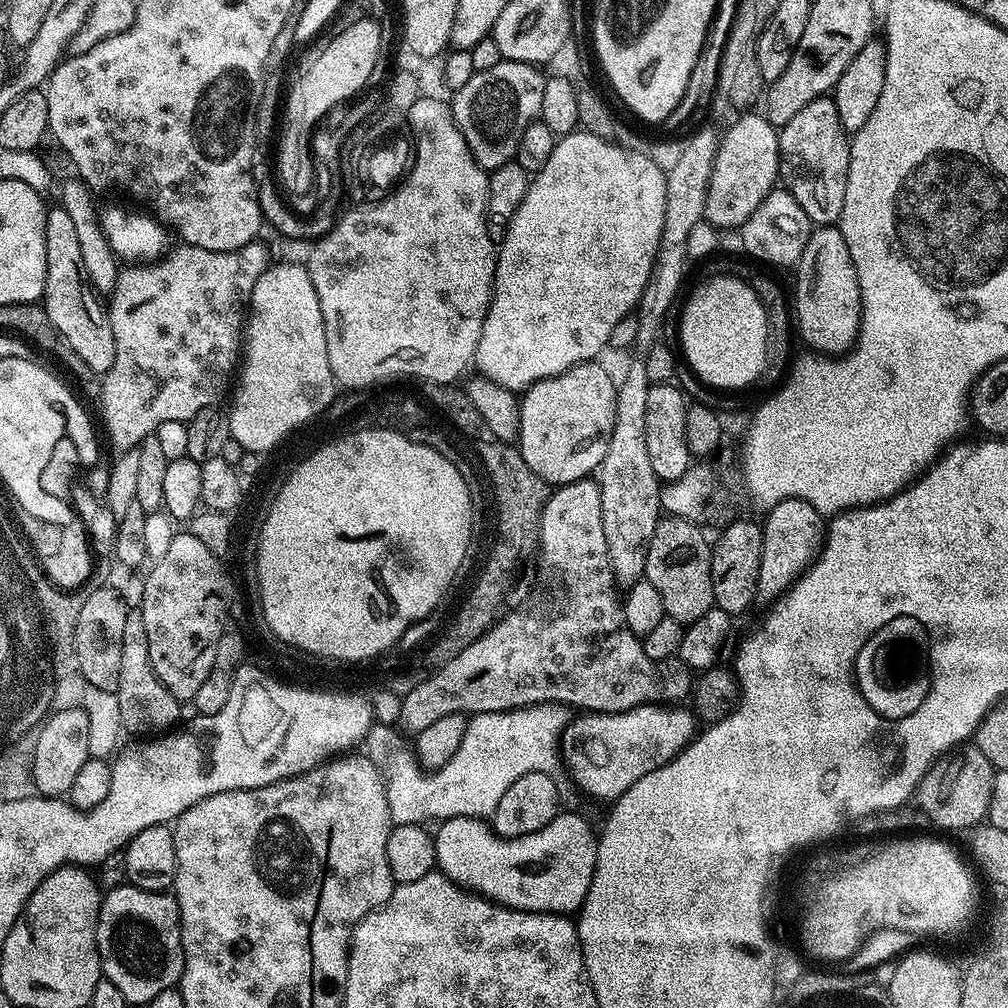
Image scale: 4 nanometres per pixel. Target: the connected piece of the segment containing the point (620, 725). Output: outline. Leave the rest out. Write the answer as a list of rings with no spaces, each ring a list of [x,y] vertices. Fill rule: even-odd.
[[[643,704],[625,712],[583,715],[582,720],[569,723],[565,729],[562,746],[566,766],[592,795],[614,802],[638,778],[666,766],[692,743],[698,720],[688,712],[684,706]]]

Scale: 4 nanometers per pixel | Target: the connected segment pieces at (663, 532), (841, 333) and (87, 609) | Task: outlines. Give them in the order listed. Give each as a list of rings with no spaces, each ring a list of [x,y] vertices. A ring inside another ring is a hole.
[[[661,519],[648,547],[644,567],[644,579],[658,589],[658,594],[662,594],[665,616],[685,626],[698,622],[698,618],[715,605],[714,585],[711,582],[713,545],[696,527],[691,520]]]
[[[813,227],[806,250],[802,250],[794,272],[794,324],[799,339],[801,336],[816,354],[847,352],[855,345],[856,336],[860,333],[860,287],[858,274],[854,270],[854,258],[850,258],[850,246],[846,246],[846,238],[842,238],[839,227]]]
[[[111,586],[85,595],[82,614],[78,614],[76,646],[81,673],[88,686],[115,692],[118,686],[118,669],[122,663],[122,629],[126,626],[129,611],[130,605]]]

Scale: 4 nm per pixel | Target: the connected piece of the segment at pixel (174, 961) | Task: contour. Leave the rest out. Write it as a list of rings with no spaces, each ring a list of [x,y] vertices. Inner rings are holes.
[[[127,882],[118,888],[109,888],[100,901],[100,913],[96,923],[96,949],[100,955],[100,971],[103,979],[114,982],[129,1005],[147,1006],[161,990],[175,988],[184,972],[184,951],[180,933],[180,911],[175,895],[167,892],[147,892]]]

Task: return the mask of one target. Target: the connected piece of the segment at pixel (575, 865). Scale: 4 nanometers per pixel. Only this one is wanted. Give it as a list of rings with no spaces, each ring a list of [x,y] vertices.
[[[561,811],[550,822],[546,822],[546,826],[542,826],[542,830],[534,830],[534,834],[526,834],[518,838],[506,839],[504,836],[497,836],[492,830],[491,823],[485,822],[479,816],[455,816],[449,820],[443,821],[439,825],[440,829],[435,829],[434,839],[436,842],[436,868],[443,872],[453,883],[460,885],[461,888],[483,898],[492,901],[493,904],[501,908],[516,908],[520,912],[558,912],[561,914],[579,913],[580,907],[584,904],[586,894],[590,890],[590,882],[594,878],[594,866],[598,858],[598,839],[597,833],[592,832],[592,828],[579,816],[576,812]]]

